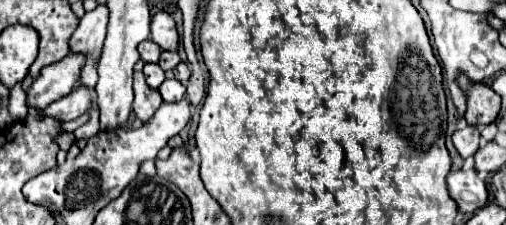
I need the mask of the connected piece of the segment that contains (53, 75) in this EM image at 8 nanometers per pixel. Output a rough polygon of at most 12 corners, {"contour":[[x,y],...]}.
{"contour":[[69,54],[43,68],[27,106],[45,110],[79,80],[83,58]]}

